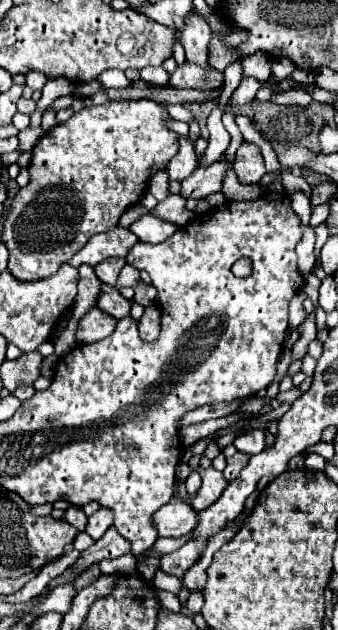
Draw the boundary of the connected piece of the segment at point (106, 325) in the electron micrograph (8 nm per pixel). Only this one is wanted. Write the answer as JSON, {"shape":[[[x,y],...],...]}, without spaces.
{"shape":[[[93,307],[83,315],[77,327],[77,343],[95,343],[105,339],[115,331],[117,319],[103,313],[99,307]]]}

